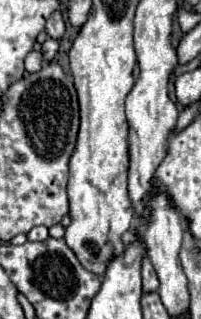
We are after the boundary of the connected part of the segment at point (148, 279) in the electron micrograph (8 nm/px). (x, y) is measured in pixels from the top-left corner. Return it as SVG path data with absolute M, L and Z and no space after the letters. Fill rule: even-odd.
M148 256L142 258L142 286L144 286L144 292L156 292L160 286L158 276L156 276L154 266L152 266Z

